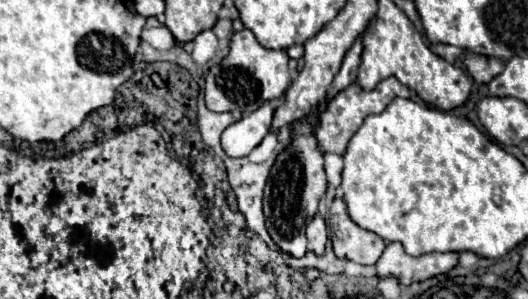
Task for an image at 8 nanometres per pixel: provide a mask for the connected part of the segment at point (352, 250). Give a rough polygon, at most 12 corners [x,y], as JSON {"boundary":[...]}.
{"boundary":[[344,198],[330,206],[330,238],[338,258],[376,264],[386,244],[360,228]]}

